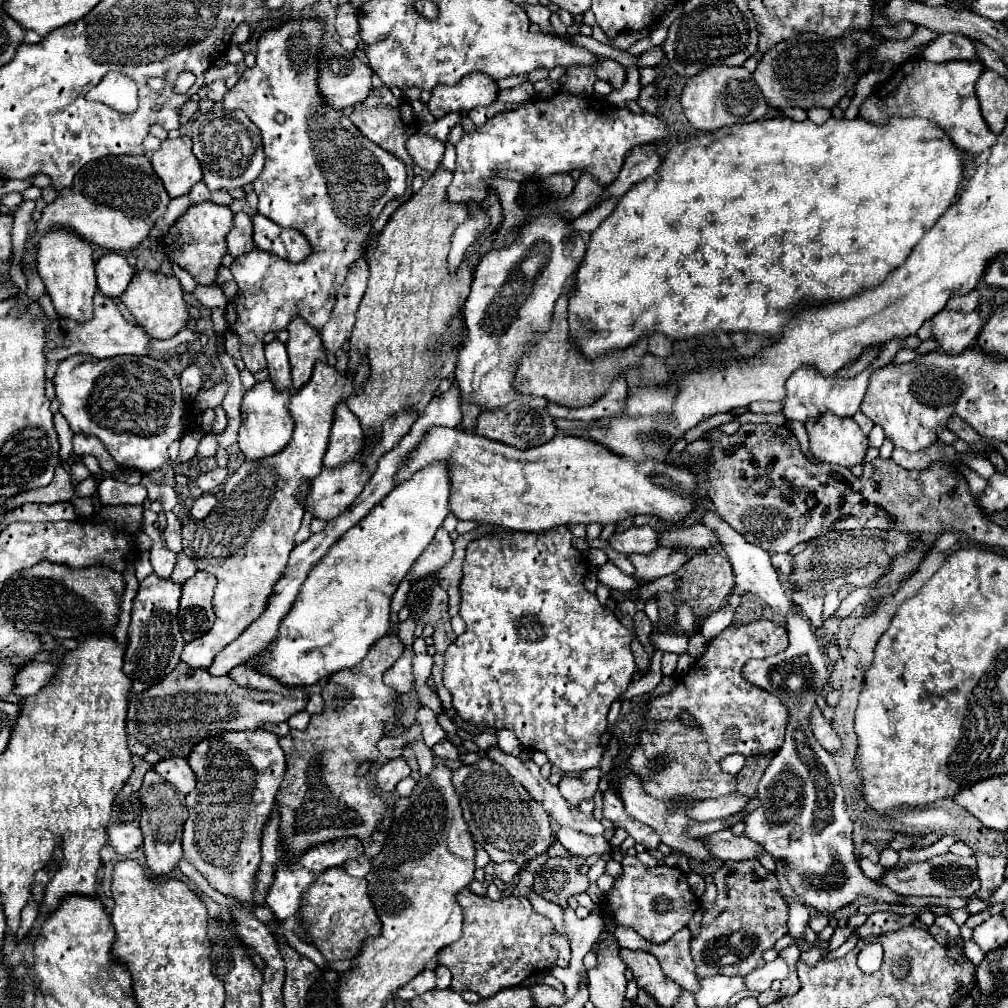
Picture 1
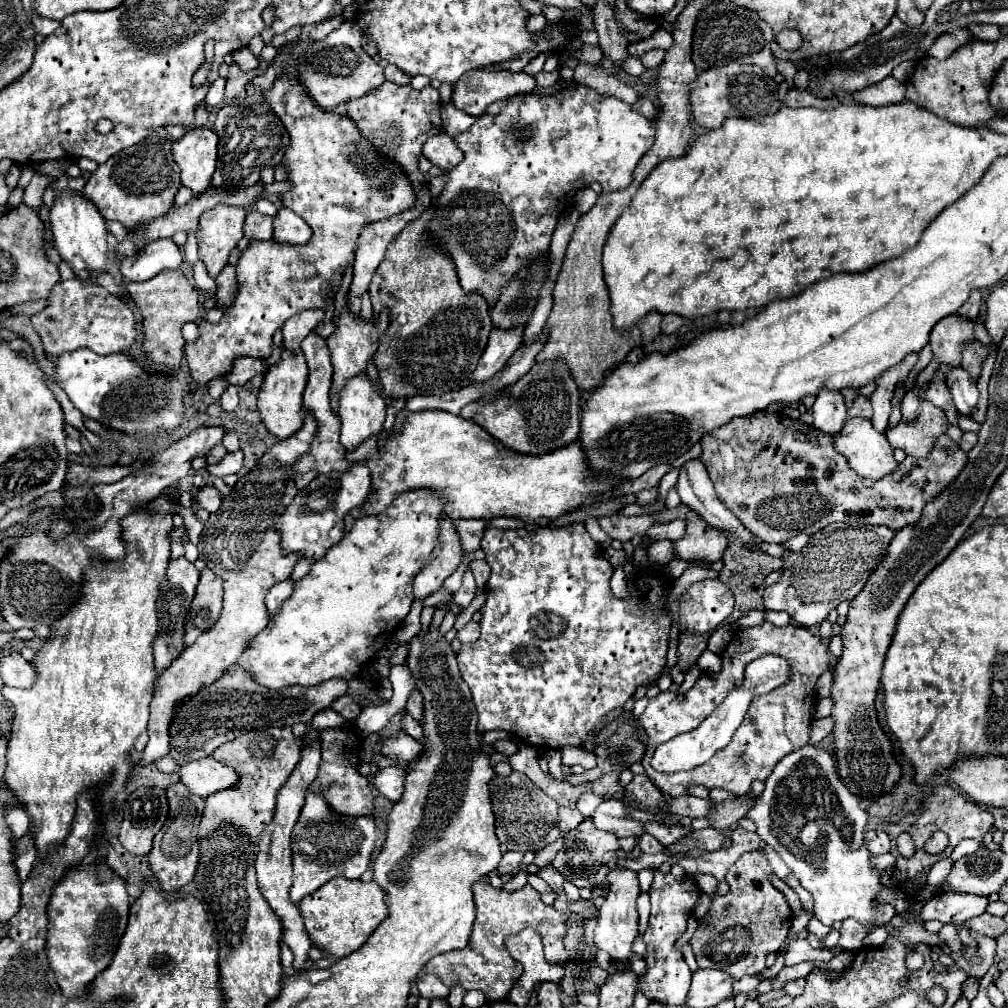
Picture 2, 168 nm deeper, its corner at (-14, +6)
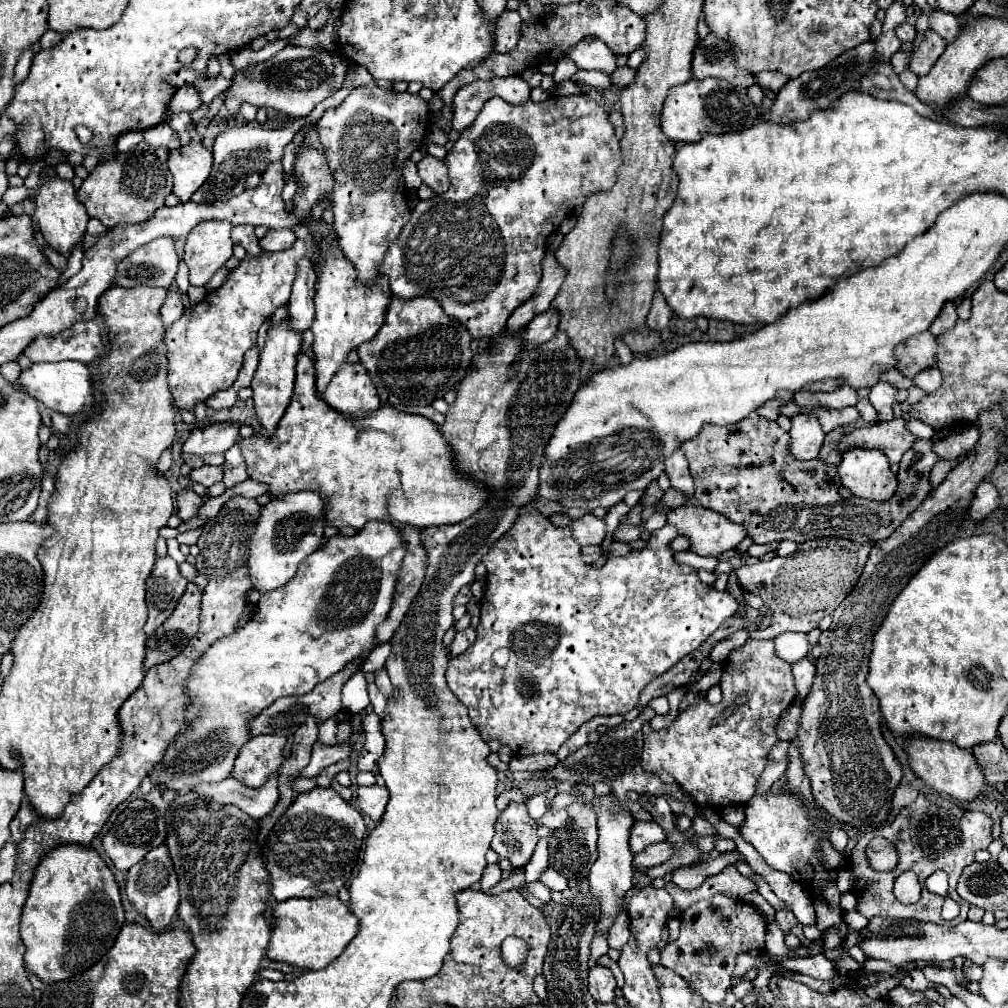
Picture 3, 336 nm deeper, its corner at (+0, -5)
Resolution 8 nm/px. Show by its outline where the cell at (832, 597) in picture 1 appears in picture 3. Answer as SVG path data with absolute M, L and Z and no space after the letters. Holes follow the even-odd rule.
M784 633L778 639L774 639L774 647L778 657L788 661L790 665L808 657L808 651L810 651L806 635L802 633Z

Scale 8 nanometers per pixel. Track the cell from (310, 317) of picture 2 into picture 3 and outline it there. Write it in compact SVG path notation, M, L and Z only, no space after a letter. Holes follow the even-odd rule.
M302 259L296 265L296 279L288 301L290 327L294 331L310 329L314 321L314 293L316 293L316 271L310 259Z

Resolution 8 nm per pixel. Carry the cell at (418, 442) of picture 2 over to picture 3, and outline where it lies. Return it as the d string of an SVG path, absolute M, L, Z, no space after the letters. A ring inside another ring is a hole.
M300 355L296 367L296 389L292 401L280 419L274 435L254 433L238 441L242 457L246 461L248 477L266 483L268 495L288 495L292 491L318 491L324 501L324 519L334 527L356 527L362 529L368 521L398 521L414 527L432 527L458 523L476 513L488 499L488 491L476 485L472 479L462 477L452 459L452 451L438 427L412 413L396 411L390 405L382 405L374 415L364 419L342 417L336 409L330 409L316 391L314 357Z

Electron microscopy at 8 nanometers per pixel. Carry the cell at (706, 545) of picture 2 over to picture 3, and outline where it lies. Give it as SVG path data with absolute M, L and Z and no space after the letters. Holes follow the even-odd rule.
M684 505L684 507L678 507L678 509L672 509L668 513L668 523L674 525L678 529L680 535L688 537L690 539L690 549L698 555L720 555L722 551L730 551L730 549L736 549L738 543L742 539L746 539L746 527L742 525L736 525L734 521L730 521L728 517L722 517L720 513L714 513L712 509L706 509L706 507L700 507L700 505Z

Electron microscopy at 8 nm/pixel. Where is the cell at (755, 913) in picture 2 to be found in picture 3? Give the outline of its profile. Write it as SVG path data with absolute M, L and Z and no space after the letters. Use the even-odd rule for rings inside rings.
M716 895L706 901L690 905L682 917L682 931L676 941L670 943L672 959L666 959L666 947L660 951L660 965L678 973L690 989L702 993L708 1003L722 1003L726 991L732 985L732 971L736 965L736 955L740 951L754 953L764 949L766 923L748 903L742 899L732 899L726 895Z

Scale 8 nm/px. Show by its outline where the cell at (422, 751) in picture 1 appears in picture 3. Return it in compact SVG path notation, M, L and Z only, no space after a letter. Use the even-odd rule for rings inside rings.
M382 667L382 669L378 669L374 675L376 675L376 681L374 681L374 683L376 683L376 685L378 685L378 689L388 697L388 695L392 693L392 685L390 685L390 679L388 679L386 669Z

